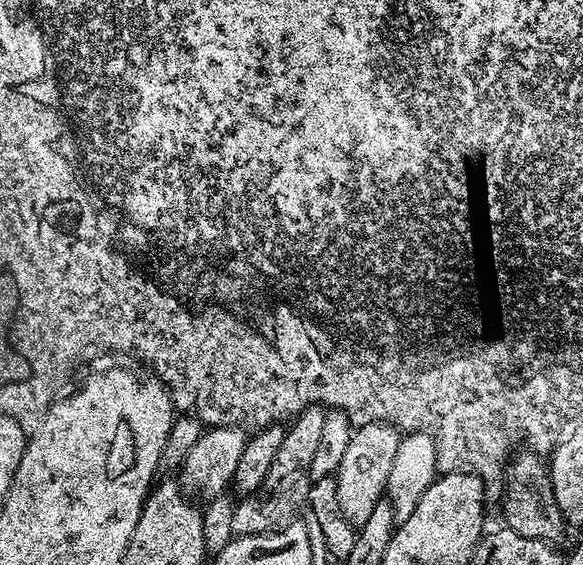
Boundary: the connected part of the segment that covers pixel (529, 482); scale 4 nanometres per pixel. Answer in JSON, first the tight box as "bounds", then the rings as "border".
{"bounds":[503,448,565,542],"border":[[[523,448],[508,459],[503,470],[505,470],[504,525],[515,531],[517,535],[531,539],[543,539],[548,542],[554,541],[553,538],[565,528],[565,521],[557,506],[544,459],[533,450]]]}

